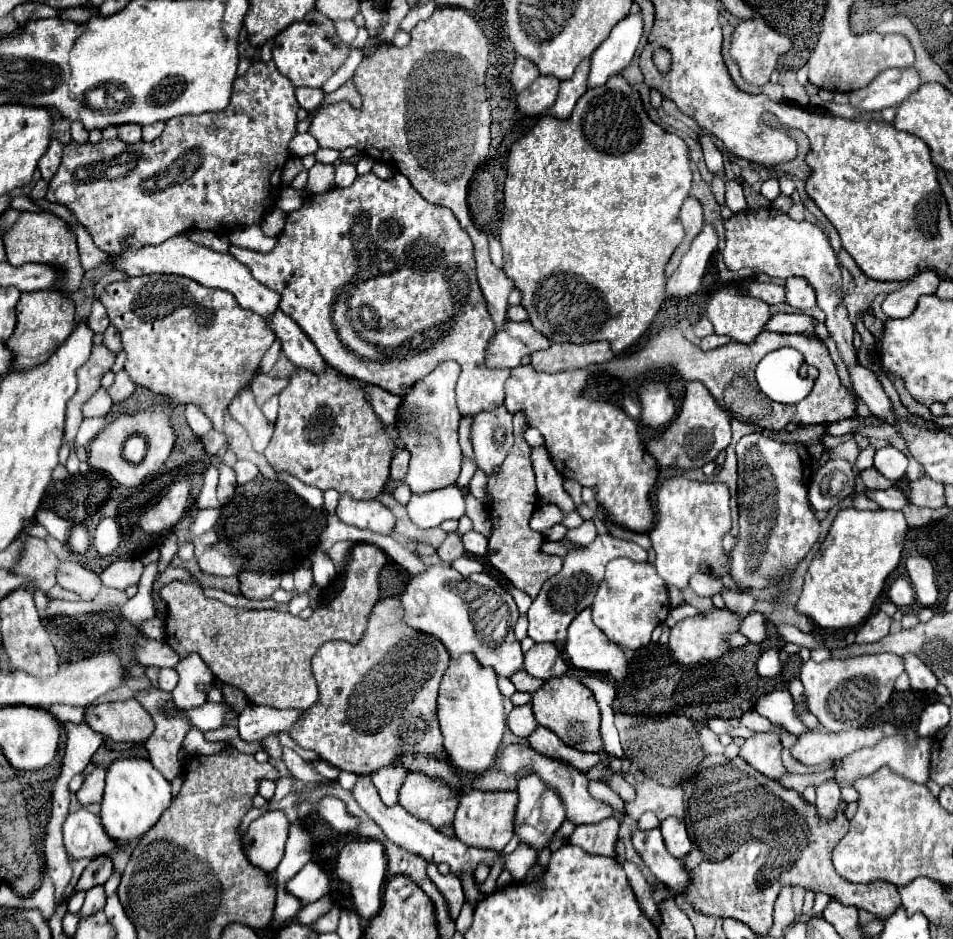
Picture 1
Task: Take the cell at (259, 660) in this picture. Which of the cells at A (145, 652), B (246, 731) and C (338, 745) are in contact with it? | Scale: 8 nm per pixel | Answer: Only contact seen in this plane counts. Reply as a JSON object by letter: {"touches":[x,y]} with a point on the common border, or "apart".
{"A":{"touches":[172,648]},"B":{"touches":[274,708]},"C":{"touches":[328,642]}}

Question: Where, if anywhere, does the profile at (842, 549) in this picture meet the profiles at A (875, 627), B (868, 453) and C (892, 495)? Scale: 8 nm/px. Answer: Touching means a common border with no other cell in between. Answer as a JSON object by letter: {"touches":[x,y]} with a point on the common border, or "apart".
{"A":{"touches":[866,618]},"B":"apart","C":{"touches":[891,510]}}

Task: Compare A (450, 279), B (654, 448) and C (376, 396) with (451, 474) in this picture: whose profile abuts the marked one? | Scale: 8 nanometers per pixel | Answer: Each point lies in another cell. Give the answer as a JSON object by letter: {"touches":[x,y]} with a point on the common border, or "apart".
{"A":{"touches":[456,382]},"B":"apart","C":{"touches":[398,412]}}

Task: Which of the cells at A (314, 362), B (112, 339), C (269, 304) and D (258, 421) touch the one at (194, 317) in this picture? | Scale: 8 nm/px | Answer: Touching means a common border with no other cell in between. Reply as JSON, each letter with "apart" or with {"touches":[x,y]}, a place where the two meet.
{"A":{"touches":[270,328]},"B":{"touches":[118,333]},"C":{"touches":[203,286]},"D":{"touches":[235,397]}}

